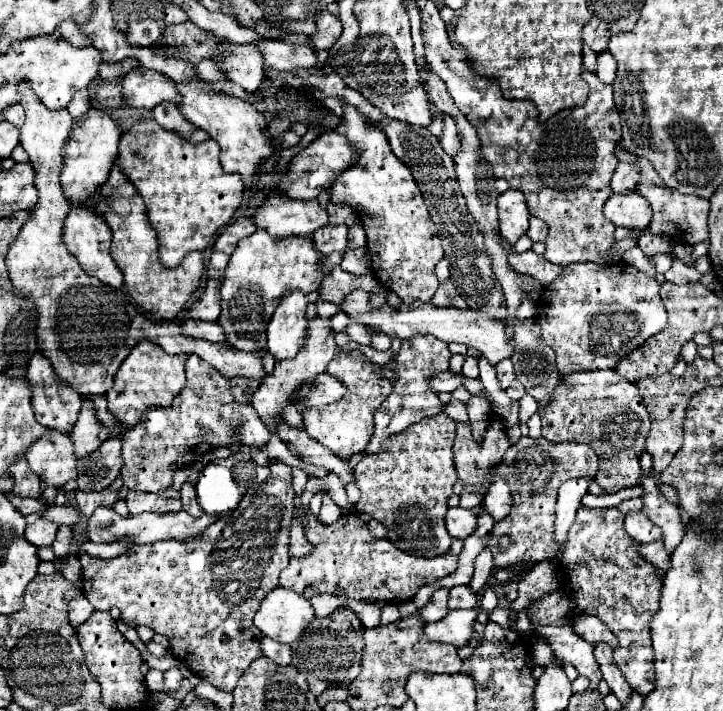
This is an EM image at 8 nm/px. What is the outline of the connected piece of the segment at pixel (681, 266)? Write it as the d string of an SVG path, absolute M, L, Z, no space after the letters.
M674 260L672 268L664 274L664 278L674 284L686 284L686 282L698 282L702 274L694 266L686 266L682 260Z

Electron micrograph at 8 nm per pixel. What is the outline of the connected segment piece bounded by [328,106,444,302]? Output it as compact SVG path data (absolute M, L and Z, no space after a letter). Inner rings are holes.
M344 106L344 120L336 132L344 134L354 148L360 150L360 156L358 162L350 166L350 170L342 172L328 190L330 200L338 206L350 206L360 216L366 232L366 250L370 252L372 272L378 282L400 298L428 302L436 292L434 266L444 258L444 252L436 226L428 216L428 208L410 170L392 154L384 132L366 124L364 116L356 108Z

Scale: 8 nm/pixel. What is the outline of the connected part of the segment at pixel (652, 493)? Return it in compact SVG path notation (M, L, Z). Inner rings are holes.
M644 476L642 486L644 486L644 494L642 494L644 508L642 510L646 512L646 516L650 516L650 520L656 526L662 528L666 552L672 556L674 548L684 538L684 530L686 530L686 526L680 520L680 510L678 510L678 506L674 506L672 502L668 502L664 498L664 494L660 492L660 488L652 476Z

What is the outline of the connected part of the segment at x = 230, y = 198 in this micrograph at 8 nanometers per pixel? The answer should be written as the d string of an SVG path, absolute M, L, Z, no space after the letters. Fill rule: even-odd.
M142 120L142 122L134 124L128 132L122 134L118 150L120 150L120 154L118 154L116 162L126 172L130 182L140 190L140 194L146 202L150 224L158 232L160 262L166 268L174 268L176 264L180 264L180 260L188 252L194 252L194 250L204 252L212 244L212 240L220 232L220 228L224 228L232 220L234 212L242 204L244 182L240 180L240 174L226 174L220 168L220 160L218 160L220 146L212 138L194 146L194 144L186 142L184 138L180 138L176 132L164 130L156 120Z

